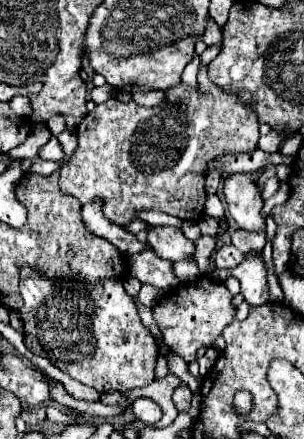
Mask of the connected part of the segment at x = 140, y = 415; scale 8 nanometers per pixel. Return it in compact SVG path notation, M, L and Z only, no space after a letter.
M146 397L135 399L131 405L137 421L141 423L157 423L161 419L161 408L152 400Z

